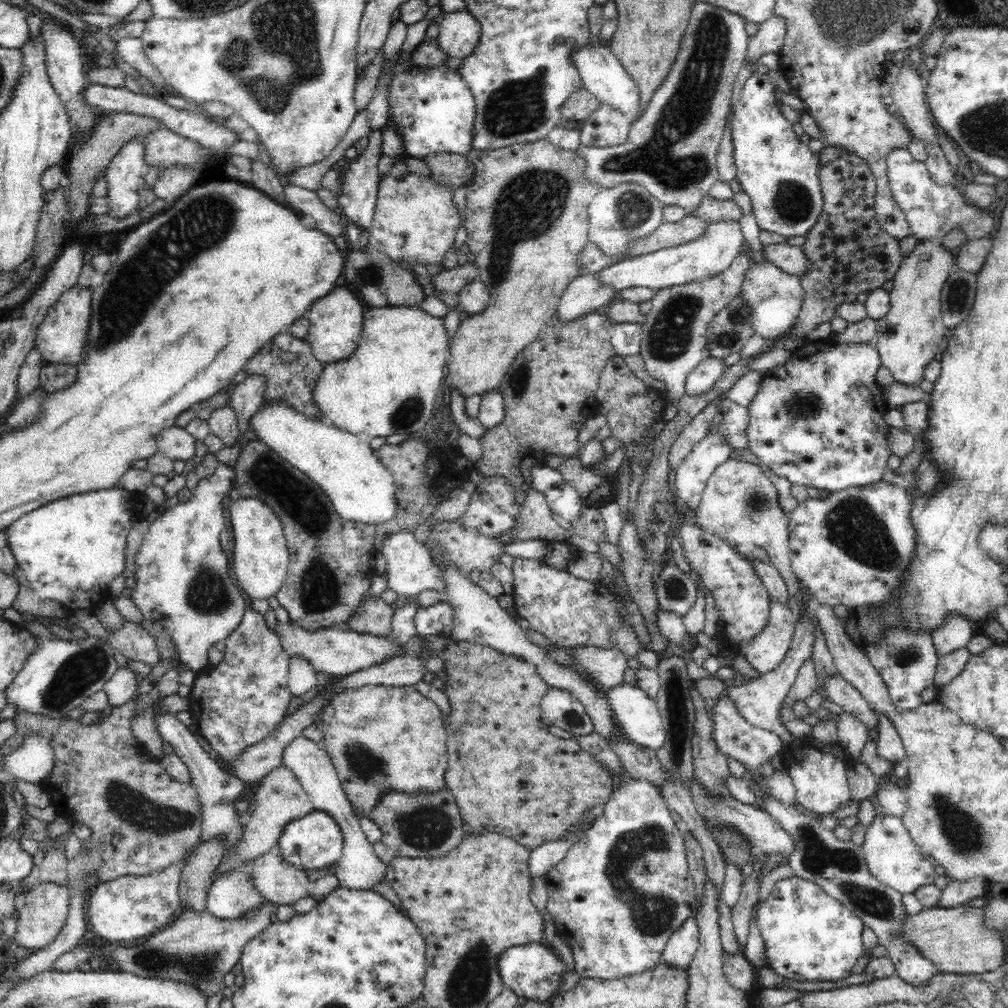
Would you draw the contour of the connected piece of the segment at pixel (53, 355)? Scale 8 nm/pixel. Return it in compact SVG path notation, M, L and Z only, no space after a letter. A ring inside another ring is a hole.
M74 286L72 290L64 292L60 300L48 310L44 322L38 328L36 334L36 350L42 352L44 364L56 362L56 364L78 364L82 360L82 350L84 350L84 338L88 334L88 320L90 320L90 310L92 310L92 290Z

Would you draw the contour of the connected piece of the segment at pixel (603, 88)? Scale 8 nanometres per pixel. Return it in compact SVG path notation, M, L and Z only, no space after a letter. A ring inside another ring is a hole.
M590 46L580 50L574 56L574 66L580 72L580 78L584 82L584 90L588 90L600 104L606 104L608 108L620 112L624 118L628 118L632 124L642 118L642 100L640 100L640 90L636 82L628 76L620 60L614 56L610 48L604 46Z

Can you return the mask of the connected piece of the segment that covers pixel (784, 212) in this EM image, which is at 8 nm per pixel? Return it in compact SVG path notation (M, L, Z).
M754 70L742 86L742 98L736 104L736 112L732 116L732 156L736 164L736 180L742 192L750 198L752 212L760 232L774 232L780 236L806 236L808 230L816 224L822 214L822 190L820 190L820 166L816 154L810 152L810 146L802 144L802 138L794 132L794 124L790 124L780 108L780 102L774 92L772 78L762 70Z

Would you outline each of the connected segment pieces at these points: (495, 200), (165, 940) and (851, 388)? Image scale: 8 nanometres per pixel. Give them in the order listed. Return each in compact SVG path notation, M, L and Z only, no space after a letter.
M548 138L528 144L512 144L502 150L472 148L466 156L474 166L474 176L466 184L466 250L476 258L478 280L488 288L490 304L482 314L464 316L460 320L460 328L450 342L450 376L444 378L444 388L456 388L470 398L500 388L514 360L540 338L540 332L556 316L568 284L586 274L576 260L590 242L588 208L594 196L604 188L586 178L586 160L578 156L578 152L562 150L550 144Z
M262 902L258 908L242 914L240 918L222 920L212 916L208 910L192 912L182 910L174 922L154 932L144 944L134 948L118 948L112 958L112 968L118 972L130 972L140 978L156 978L156 980L174 980L178 984L186 984L194 988L198 994L206 996L206 1000L226 988L224 976L234 970L234 966L242 958L244 946L262 934L272 922L276 922L276 912L280 904Z
M810 340L808 344L804 344L800 350L794 352L794 356L790 358L788 364L784 366L776 366L768 372L764 372L764 380L762 380L762 388L756 394L752 406L748 406L750 412L750 420L746 426L746 436L750 442L750 450L762 458L762 462L778 476L788 478L792 484L800 484L800 486L808 486L808 488L816 488L816 490L828 490L828 492L836 492L836 490L844 490L850 486L866 486L872 482L878 482L880 478L886 478L888 474L888 456L892 454L890 446L888 446L888 422L884 420L884 412L888 412L888 404L884 398L884 388L878 384L876 380L876 372L882 366L880 362L880 354L876 346L870 344L842 344L842 346L834 346L828 340Z

